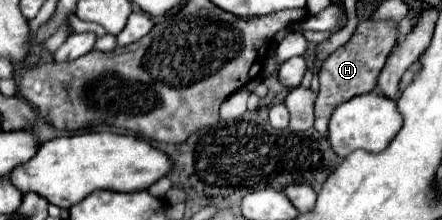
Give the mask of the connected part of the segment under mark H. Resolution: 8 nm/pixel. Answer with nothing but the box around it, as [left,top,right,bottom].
[315,19,397,137]

